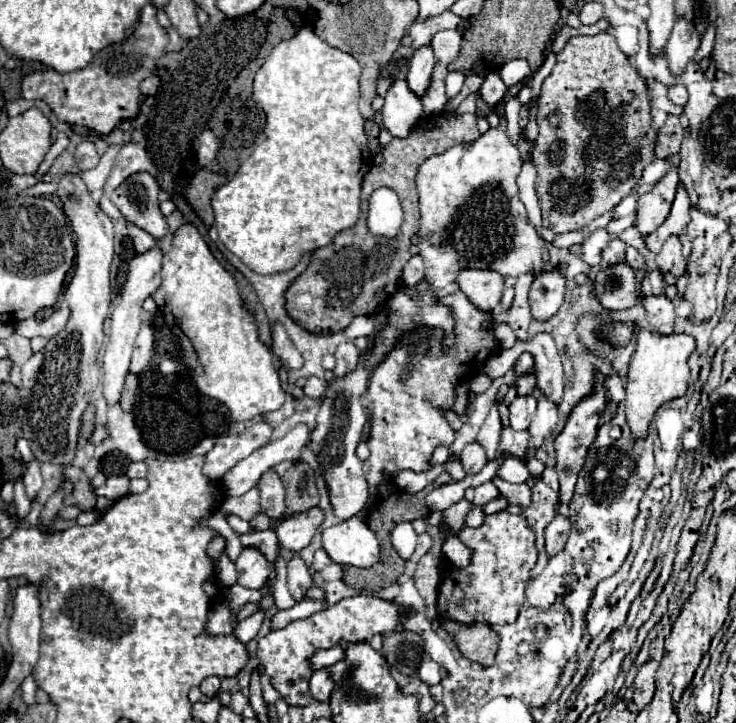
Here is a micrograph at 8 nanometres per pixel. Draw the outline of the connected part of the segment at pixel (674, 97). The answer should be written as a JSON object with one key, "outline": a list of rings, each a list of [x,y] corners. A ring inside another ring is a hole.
{"outline":[[[673,85],[673,87],[669,87],[669,99],[675,105],[685,105],[687,103],[687,89],[685,89],[685,85]]]}

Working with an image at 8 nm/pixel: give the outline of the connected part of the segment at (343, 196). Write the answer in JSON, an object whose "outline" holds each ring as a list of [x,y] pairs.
{"outline":[[[303,27],[295,37],[281,41],[271,55],[267,57],[267,61],[263,63],[263,67],[257,71],[255,75],[255,83],[253,83],[253,97],[259,103],[259,107],[265,111],[267,115],[267,125],[265,125],[265,134],[260,137],[267,139],[256,139],[255,143],[244,149],[239,155],[239,169],[235,173],[235,177],[231,181],[227,181],[225,185],[221,185],[215,195],[213,195],[213,211],[215,211],[215,229],[219,233],[219,239],[223,241],[223,245],[237,255],[249,269],[253,269],[255,273],[261,275],[275,275],[275,273],[285,273],[289,269],[293,269],[301,257],[305,253],[313,253],[319,247],[325,247],[333,241],[333,237],[349,227],[355,227],[359,213],[361,213],[361,183],[363,177],[367,175],[367,171],[371,169],[371,153],[369,153],[369,145],[367,145],[367,135],[363,131],[363,115],[359,113],[357,107],[357,97],[359,97],[359,75],[361,75],[361,65],[347,53],[333,49],[331,45],[327,45],[323,39],[319,39],[311,27]]]}

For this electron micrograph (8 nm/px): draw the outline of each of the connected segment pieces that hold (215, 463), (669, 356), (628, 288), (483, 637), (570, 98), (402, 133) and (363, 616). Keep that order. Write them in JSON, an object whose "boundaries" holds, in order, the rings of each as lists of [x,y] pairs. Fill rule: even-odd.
{"boundaries":[[[[267,421],[253,423],[235,437],[221,437],[219,443],[205,455],[203,473],[211,479],[223,479],[223,475],[241,459],[249,457],[259,447],[271,441],[273,427]]],[[[641,329],[637,333],[637,349],[631,357],[627,383],[625,383],[627,423],[637,439],[647,437],[647,427],[649,427],[655,411],[663,403],[685,395],[687,381],[689,381],[687,359],[693,351],[695,351],[695,339],[687,333],[659,335],[659,333],[651,333],[647,329]]],[[[623,261],[617,265],[603,265],[593,281],[593,295],[607,311],[631,309],[639,303],[639,283],[635,269]]],[[[443,621],[441,627],[455,639],[459,651],[469,661],[475,661],[483,667],[489,667],[495,661],[499,637],[487,623],[461,625],[455,621]]],[[[599,33],[593,37],[579,35],[567,41],[563,51],[557,55],[551,75],[541,85],[537,123],[539,135],[531,145],[531,161],[537,169],[535,189],[543,211],[543,225],[553,229],[557,235],[581,229],[611,211],[633,191],[643,169],[655,159],[653,147],[657,141],[657,131],[653,129],[649,87],[609,33]],[[555,109],[561,113],[559,129],[551,129],[547,123],[547,115]]],[[[395,81],[385,95],[383,105],[383,127],[399,139],[411,135],[417,121],[425,115],[421,101],[411,93],[405,81]]],[[[355,595],[341,599],[337,605],[321,609],[307,619],[299,619],[289,623],[283,629],[269,631],[265,637],[259,639],[257,655],[265,667],[265,673],[271,677],[273,687],[279,691],[281,699],[289,705],[309,705],[313,699],[309,695],[309,679],[311,667],[309,659],[317,649],[329,649],[339,645],[341,641],[357,643],[357,641],[371,641],[373,635],[389,633],[401,623],[401,611],[409,615],[409,609],[401,609],[395,603],[373,595]]]]}

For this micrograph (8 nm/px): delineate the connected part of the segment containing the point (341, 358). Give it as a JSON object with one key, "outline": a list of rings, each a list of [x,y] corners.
{"outline":[[[341,343],[335,351],[335,369],[333,373],[337,377],[345,377],[349,371],[355,371],[357,369],[357,363],[359,363],[359,357],[361,357],[361,351],[353,345],[353,343]]]}

